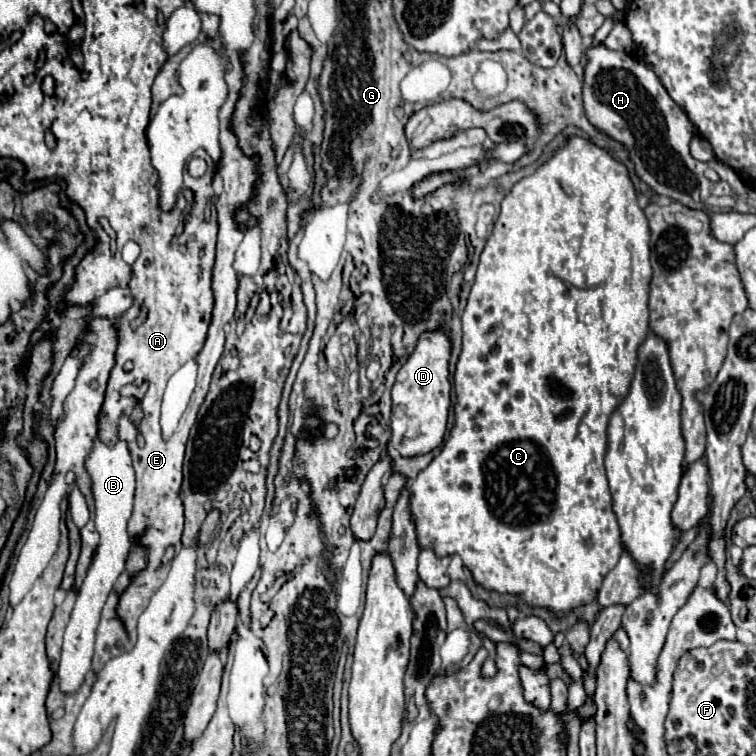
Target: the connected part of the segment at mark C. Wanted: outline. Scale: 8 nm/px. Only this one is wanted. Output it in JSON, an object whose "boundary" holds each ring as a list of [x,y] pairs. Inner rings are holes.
{"boundary":[[[570,136],[534,174],[516,182],[502,200],[500,216],[492,236],[480,256],[476,282],[470,290],[468,304],[462,312],[462,352],[454,370],[454,428],[440,454],[424,468],[416,480],[408,484],[408,510],[416,528],[416,540],[422,550],[434,550],[436,556],[458,554],[474,574],[474,580],[488,590],[518,594],[528,606],[546,606],[554,612],[566,612],[594,600],[604,576],[618,564],[622,554],[620,528],[612,510],[612,496],[604,466],[606,454],[606,416],[610,408],[626,396],[630,372],[638,362],[638,344],[648,334],[648,292],[652,280],[650,266],[650,230],[638,194],[630,180],[628,168],[614,160],[606,150],[598,148],[582,136]]]}

